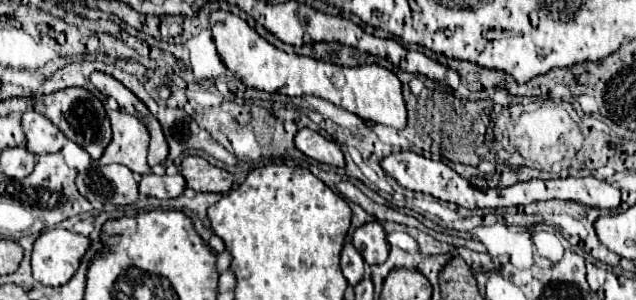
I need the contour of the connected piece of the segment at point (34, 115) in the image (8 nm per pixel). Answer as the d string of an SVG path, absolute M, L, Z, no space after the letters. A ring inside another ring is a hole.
M27 109L23 113L21 125L27 137L27 149L35 155L57 153L67 143L67 137L47 117L43 117L33 109Z

